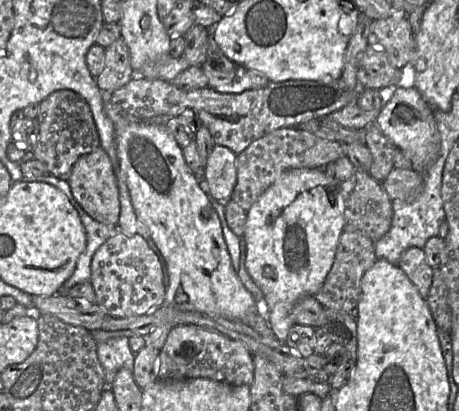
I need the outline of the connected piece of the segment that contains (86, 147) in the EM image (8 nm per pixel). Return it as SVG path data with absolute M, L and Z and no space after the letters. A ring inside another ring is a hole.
M58 90L39 105L39 132L32 148L33 158L44 163L50 175L68 181L78 159L100 146L91 109L84 98L73 90Z

